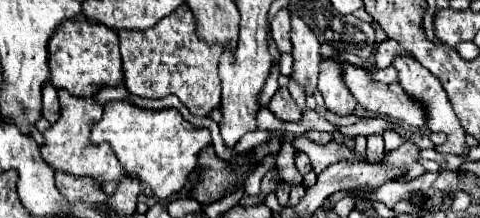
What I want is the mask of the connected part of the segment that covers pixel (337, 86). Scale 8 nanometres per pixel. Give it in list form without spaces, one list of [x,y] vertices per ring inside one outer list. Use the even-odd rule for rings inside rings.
[[[328,57],[320,63],[320,79],[318,91],[326,101],[326,109],[338,115],[350,115],[356,107],[356,99],[350,91],[346,91],[346,83],[342,79],[342,61]]]

